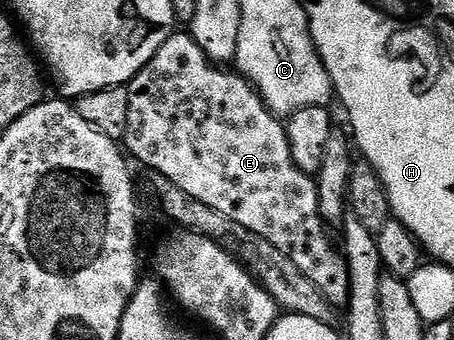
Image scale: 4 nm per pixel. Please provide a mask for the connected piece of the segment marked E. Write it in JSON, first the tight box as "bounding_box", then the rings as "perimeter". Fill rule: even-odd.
{"bounding_box":[124,31,350,307],"perimeter":[[[175,31],[171,33],[164,43],[164,47],[160,47],[160,51],[156,51],[156,55],[152,55],[149,63],[128,82],[128,131],[124,138],[125,152],[131,158],[134,156],[140,164],[147,165],[147,170],[150,173],[159,173],[164,175],[164,179],[172,179],[172,183],[176,183],[176,187],[180,187],[180,191],[185,191],[188,195],[200,199],[200,203],[208,203],[208,207],[212,207],[215,211],[221,211],[223,215],[228,215],[228,219],[232,219],[237,225],[247,229],[249,233],[254,233],[263,241],[272,243],[272,247],[276,247],[276,251],[283,253],[295,269],[300,270],[304,275],[308,275],[308,279],[312,279],[312,283],[316,283],[316,287],[328,299],[330,305],[335,307],[349,305],[350,276],[348,275],[346,259],[336,248],[336,245],[336,250],[334,250],[334,245],[330,242],[329,235],[326,234],[327,226],[318,213],[318,186],[315,178],[296,167],[296,163],[292,159],[292,151],[288,147],[285,124],[266,106],[253,85],[241,73],[237,71],[225,73],[222,69],[225,68],[219,67],[215,62],[206,58],[204,51],[200,51],[200,47],[195,43],[189,32]]]}

